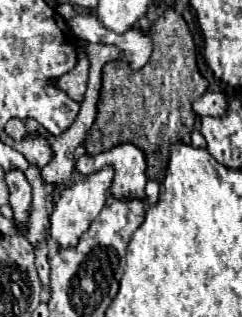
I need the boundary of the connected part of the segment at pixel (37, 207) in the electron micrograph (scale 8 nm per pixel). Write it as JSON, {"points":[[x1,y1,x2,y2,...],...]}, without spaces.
{"points":[[31,165,29,169,31,171,25,171,25,177,33,187,33,211,25,237,33,247,37,247,49,235,49,215,45,211,45,185,39,177,41,169,35,165]]}

